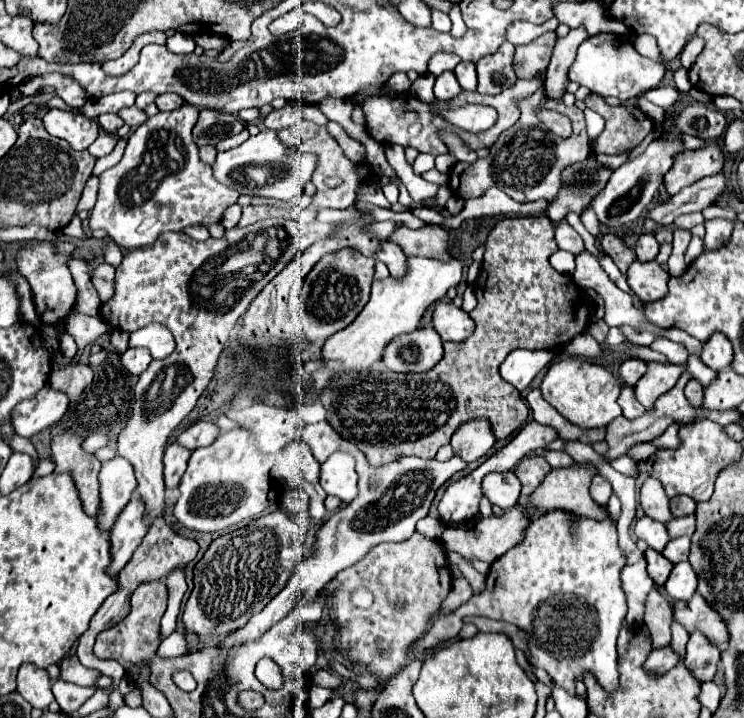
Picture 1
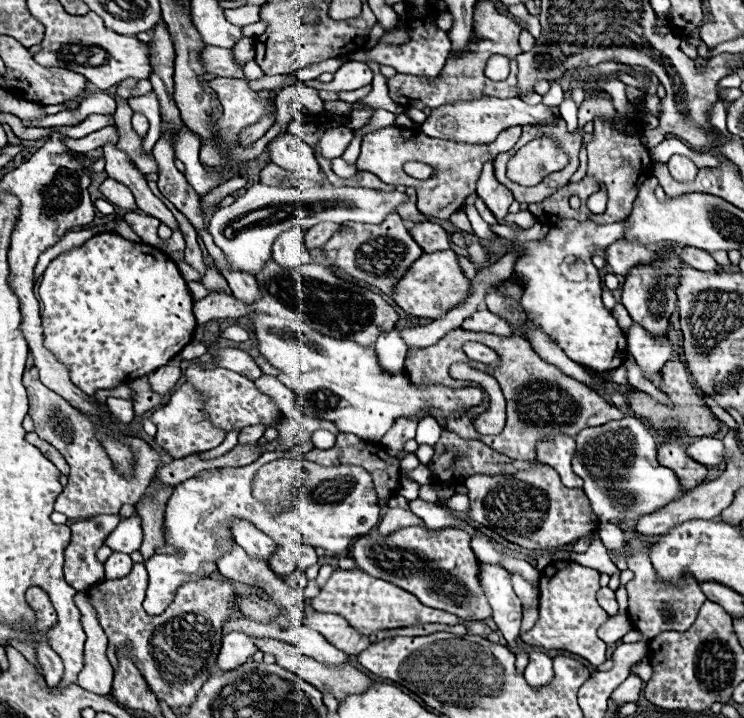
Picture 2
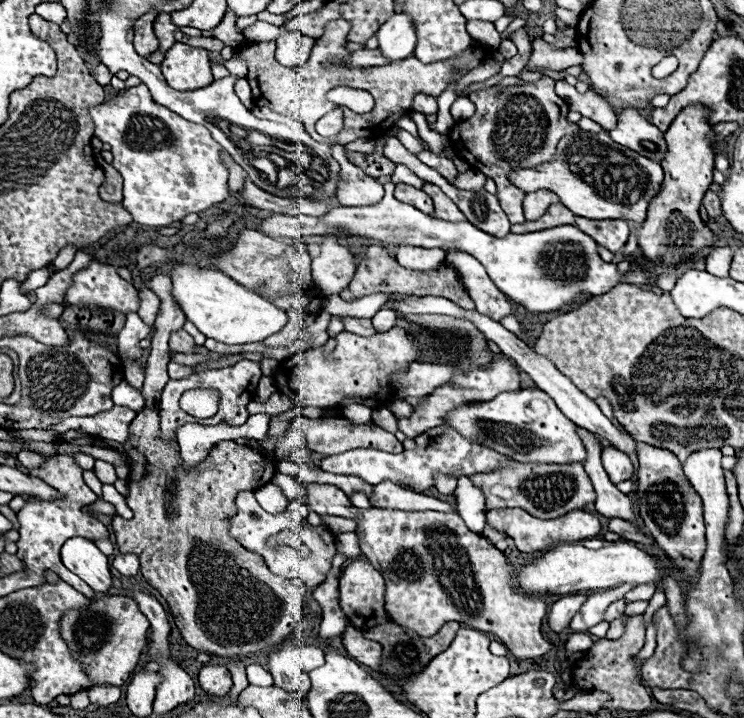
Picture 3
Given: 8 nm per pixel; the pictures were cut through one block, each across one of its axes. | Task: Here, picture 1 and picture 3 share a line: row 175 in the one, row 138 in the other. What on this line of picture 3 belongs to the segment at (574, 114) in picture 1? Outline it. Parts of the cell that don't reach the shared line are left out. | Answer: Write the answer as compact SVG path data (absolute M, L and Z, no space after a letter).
M540 78L536 82L530 82L526 86L516 86L508 90L474 90L468 94L468 98L476 106L476 114L468 120L462 120L454 126L454 134L458 136L458 142L452 142L452 146L458 150L458 154L464 158L464 150L472 156L468 158L468 164L482 164L474 166L474 170L486 174L492 178L498 186L500 206L508 214L510 224L522 224L524 210L522 202L526 192L514 186L508 180L508 174L512 170L522 168L536 168L544 162L550 162L556 154L556 144L562 136L578 134L580 126L566 120L568 104L554 94L554 80L552 78Z

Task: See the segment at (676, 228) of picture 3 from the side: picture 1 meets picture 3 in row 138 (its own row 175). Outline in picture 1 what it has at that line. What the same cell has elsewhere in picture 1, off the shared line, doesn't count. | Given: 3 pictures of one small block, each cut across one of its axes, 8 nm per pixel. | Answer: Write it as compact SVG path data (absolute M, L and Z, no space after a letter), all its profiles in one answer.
M708 144L700 150L686 150L684 154L676 156L674 166L664 176L664 186L670 196L680 192L686 186L692 186L694 182L714 176L724 166L724 154L716 144Z

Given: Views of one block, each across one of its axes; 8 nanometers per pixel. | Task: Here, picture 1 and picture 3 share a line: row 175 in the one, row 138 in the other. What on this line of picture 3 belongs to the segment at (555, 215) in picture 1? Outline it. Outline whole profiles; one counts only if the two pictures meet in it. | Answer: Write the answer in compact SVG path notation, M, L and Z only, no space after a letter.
M578 132L572 138L564 138L562 144L558 144L556 156L552 162L542 164L540 168L532 170L520 170L512 172L510 180L518 188L524 188L526 192L534 190L552 190L558 194L560 202L570 208L576 216L584 216L590 220L632 220L642 222L646 218L646 208L654 196L658 196L662 182L664 182L664 170L654 160L646 160L646 156L640 156L624 146L616 144L608 136L608 146L604 150L604 134L588 134Z

